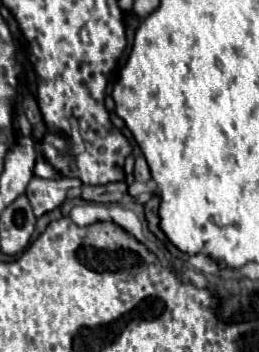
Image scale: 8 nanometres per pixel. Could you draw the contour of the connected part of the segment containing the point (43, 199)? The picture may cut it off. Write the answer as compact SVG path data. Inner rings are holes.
M33 177L27 185L27 195L29 195L35 215L41 217L43 213L49 213L55 207L59 207L66 198L67 189L71 189L73 183L76 183L76 187L83 185L78 178L41 179L41 177Z

